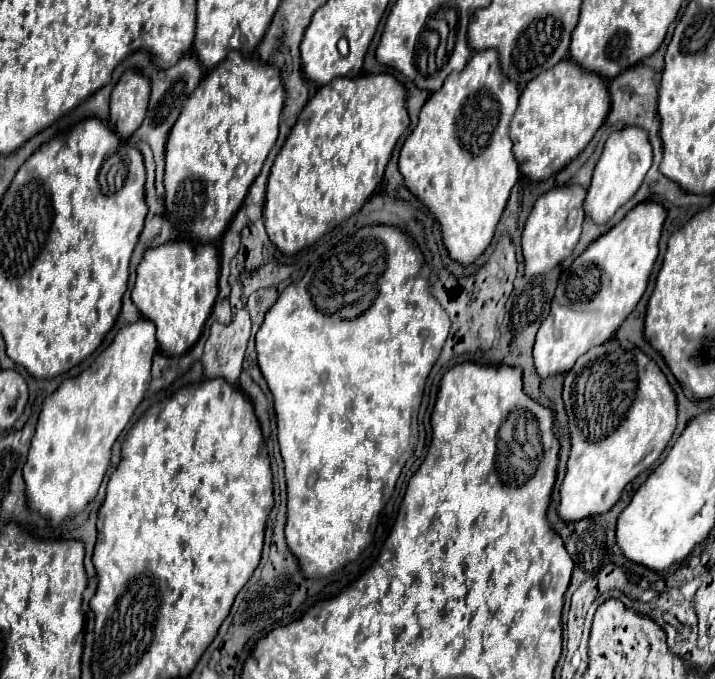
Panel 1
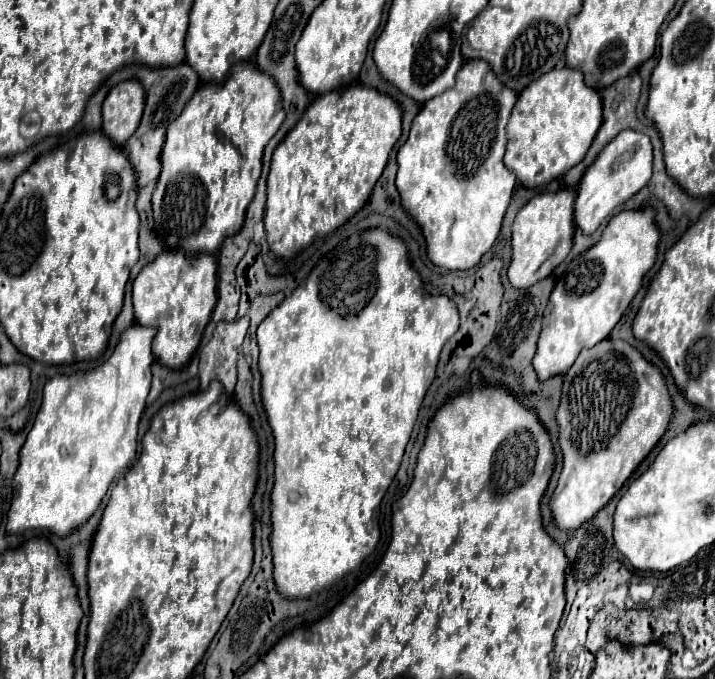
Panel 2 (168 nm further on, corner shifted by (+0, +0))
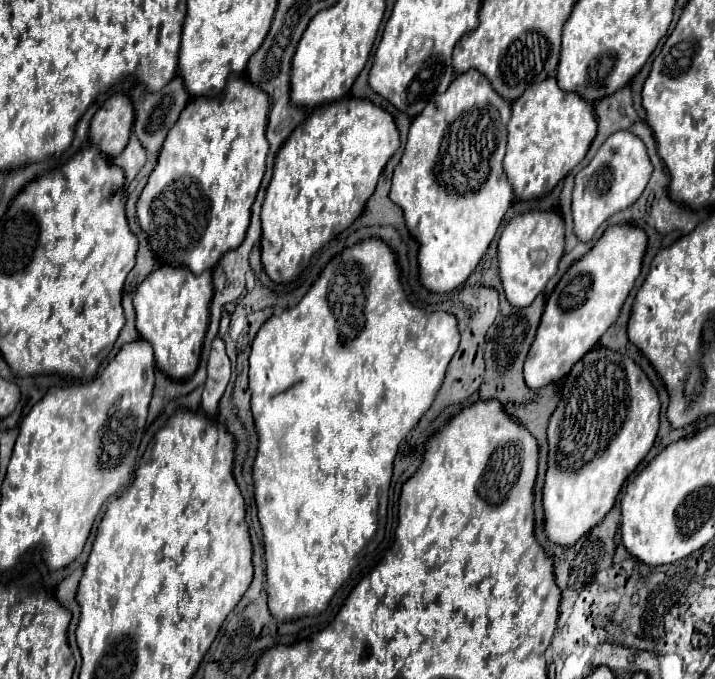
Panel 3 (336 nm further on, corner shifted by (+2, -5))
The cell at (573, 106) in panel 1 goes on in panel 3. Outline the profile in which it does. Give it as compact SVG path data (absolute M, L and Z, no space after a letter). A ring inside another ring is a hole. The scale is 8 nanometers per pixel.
M553 76L539 84L529 86L529 90L513 102L513 116L507 126L509 136L503 168L519 200L539 198L553 190L559 180L585 158L597 132L591 102L585 102L579 94L565 94Z

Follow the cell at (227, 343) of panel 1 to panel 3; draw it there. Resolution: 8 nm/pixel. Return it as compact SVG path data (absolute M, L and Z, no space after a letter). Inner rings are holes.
M217 336L211 346L209 364L207 364L207 382L205 382L203 396L201 396L201 410L205 414L209 416L217 414L219 400L229 384L229 378L231 378L231 364L225 352L225 342Z

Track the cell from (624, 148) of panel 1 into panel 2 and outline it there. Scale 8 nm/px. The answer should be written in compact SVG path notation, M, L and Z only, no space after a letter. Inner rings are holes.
M625 129L615 139L611 139L603 151L597 155L597 159L587 167L579 189L577 189L577 201L575 201L575 223L583 231L583 235L595 233L595 229L601 225L601 221L611 215L611 211L631 199L641 187L647 185L653 173L653 147L647 135Z

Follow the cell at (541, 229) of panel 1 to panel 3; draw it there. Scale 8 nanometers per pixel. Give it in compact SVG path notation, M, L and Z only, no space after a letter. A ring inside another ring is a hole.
M531 210L509 220L499 236L499 270L507 300L515 308L529 306L543 292L565 252L565 222L559 210ZM533 252L545 252L545 260L533 260Z

